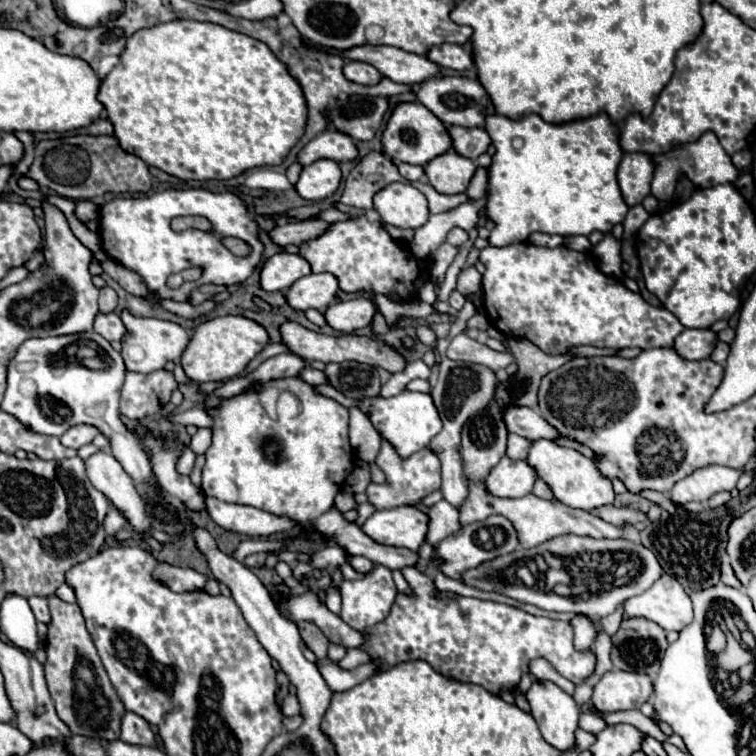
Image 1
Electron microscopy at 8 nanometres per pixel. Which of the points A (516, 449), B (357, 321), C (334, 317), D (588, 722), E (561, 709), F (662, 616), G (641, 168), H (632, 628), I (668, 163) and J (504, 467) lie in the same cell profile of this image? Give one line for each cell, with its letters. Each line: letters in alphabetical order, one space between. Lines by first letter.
A
B C
D
E
F
G
H
I
J

